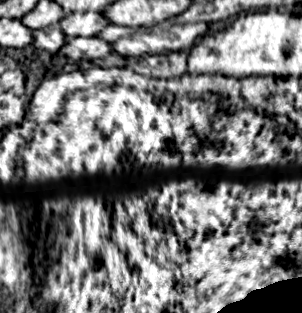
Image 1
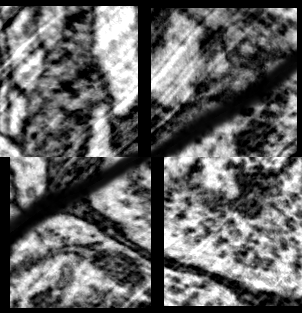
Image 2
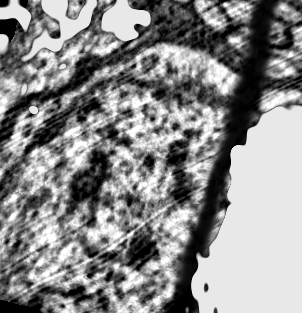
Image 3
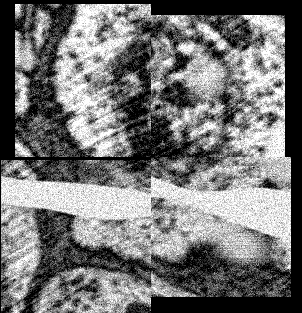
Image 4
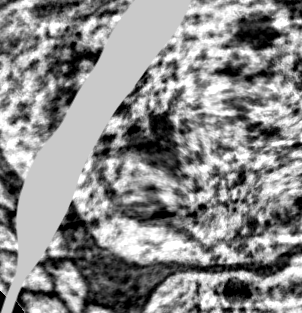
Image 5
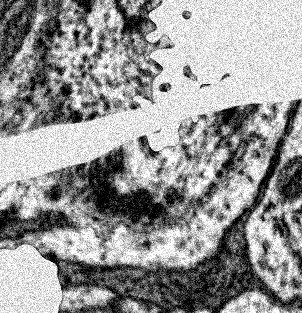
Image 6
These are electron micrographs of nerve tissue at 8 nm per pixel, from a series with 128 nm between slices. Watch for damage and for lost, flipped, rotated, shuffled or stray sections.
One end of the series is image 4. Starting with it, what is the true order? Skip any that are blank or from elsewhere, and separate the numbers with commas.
4, 2, 6, 5, 3, 1

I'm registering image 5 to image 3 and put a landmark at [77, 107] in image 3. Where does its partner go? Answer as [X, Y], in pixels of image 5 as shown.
[233, 251]

